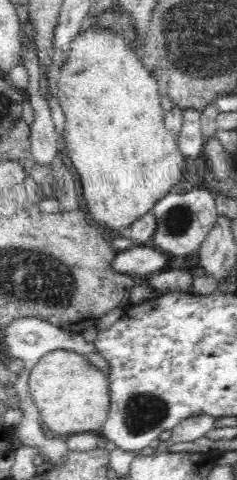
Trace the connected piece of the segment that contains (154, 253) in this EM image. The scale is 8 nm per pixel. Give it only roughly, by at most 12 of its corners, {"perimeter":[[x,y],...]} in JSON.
{"perimeter":[[150,245],[118,251],[117,271],[133,278],[160,273],[165,252]]}

